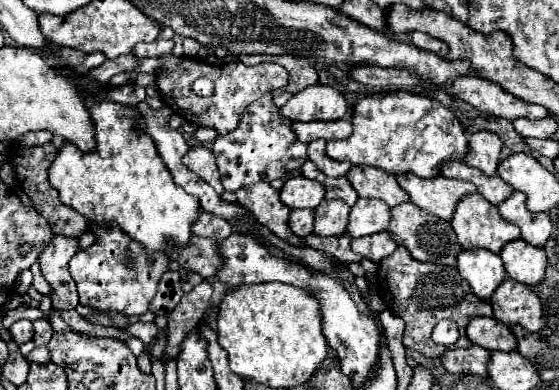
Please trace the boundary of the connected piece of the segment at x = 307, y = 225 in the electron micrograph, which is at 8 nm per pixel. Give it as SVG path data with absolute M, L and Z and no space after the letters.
M291 210L289 226L295 234L309 236L313 232L313 222L315 222L315 212L313 210Z

